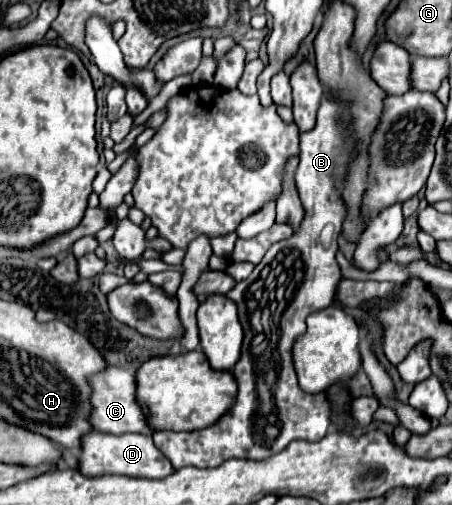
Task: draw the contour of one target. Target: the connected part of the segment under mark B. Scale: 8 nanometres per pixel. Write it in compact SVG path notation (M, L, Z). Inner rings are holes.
M322 97L322 105L318 109L318 121L316 127L308 133L300 135L300 165L296 171L296 187L300 193L300 201L304 207L304 219L300 223L300 229L290 237L282 239L270 245L264 259L254 267L248 279L234 285L230 293L226 293L228 299L232 299L238 307L238 319L244 327L244 343L242 343L242 359L232 369L232 375L238 383L238 395L234 405L224 413L214 425L198 431L158 431L152 435L154 445L158 451L172 463L174 469L182 469L188 465L194 467L218 467L222 461L230 457L240 459L266 459L284 447L288 447L290 441L302 439L302 441L320 441L328 429L330 429L330 403L324 393L304 393L298 387L294 365L290 363L290 347L294 345L294 339L304 331L306 315L320 311L328 307L334 299L336 285L342 277L340 265L336 263L336 239L342 229L344 203L340 197L340 187L344 183L344 177L348 171L348 163L352 159L354 149L354 137L350 133L350 123L346 121L346 107L336 103L330 97Z

